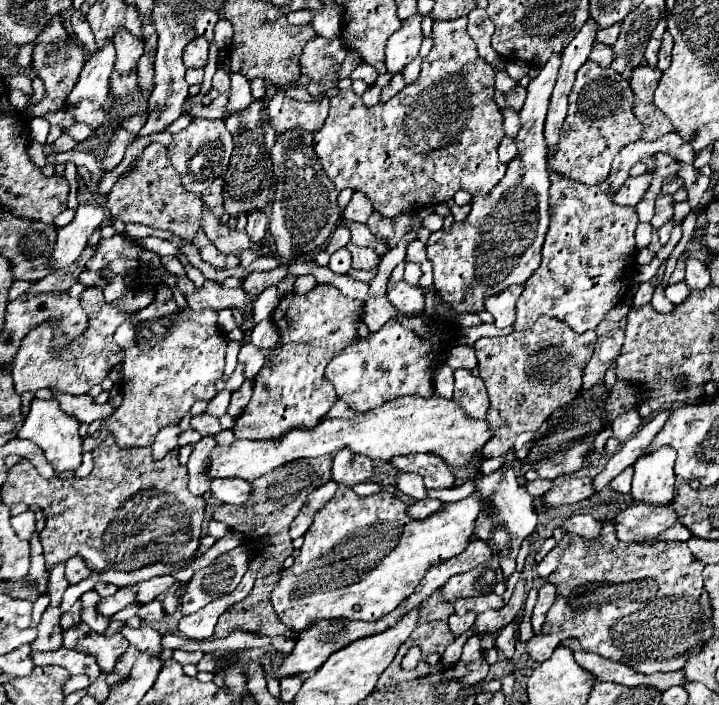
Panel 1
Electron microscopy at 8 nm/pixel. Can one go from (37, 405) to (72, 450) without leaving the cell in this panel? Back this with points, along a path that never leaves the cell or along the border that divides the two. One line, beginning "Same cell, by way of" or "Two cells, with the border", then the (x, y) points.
Same cell, by way of (68, 450)

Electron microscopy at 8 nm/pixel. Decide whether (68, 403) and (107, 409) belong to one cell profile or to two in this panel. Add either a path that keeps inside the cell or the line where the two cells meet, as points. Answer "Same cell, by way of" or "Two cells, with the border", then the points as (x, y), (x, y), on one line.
Same cell, by way of (88, 408)

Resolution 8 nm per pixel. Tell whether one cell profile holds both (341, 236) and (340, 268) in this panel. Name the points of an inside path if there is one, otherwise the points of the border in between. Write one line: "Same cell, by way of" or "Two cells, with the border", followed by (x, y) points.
Two cells, with the border (331, 255), (334, 254), (336, 250), (340, 250), (340, 248), (346, 247)

